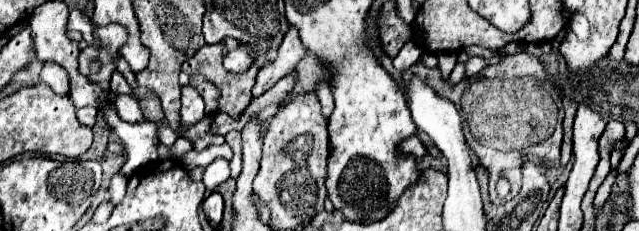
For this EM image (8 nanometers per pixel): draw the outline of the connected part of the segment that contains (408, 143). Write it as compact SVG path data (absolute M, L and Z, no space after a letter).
M417 136L403 140L401 142L401 151L403 151L403 153L413 153L413 155L419 159L428 153L425 146Z

